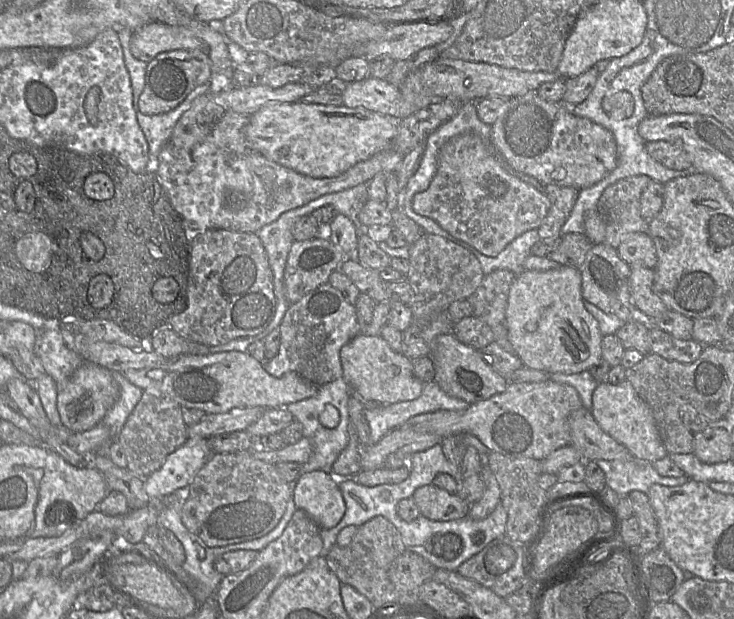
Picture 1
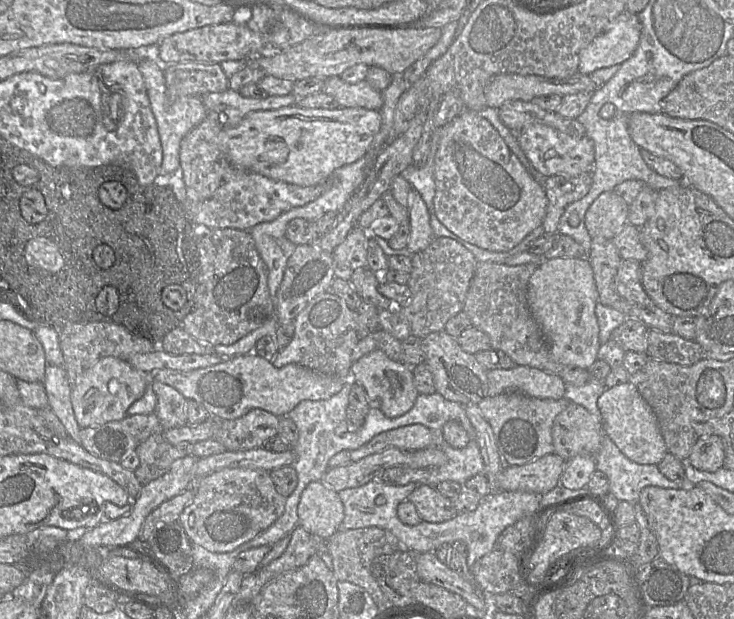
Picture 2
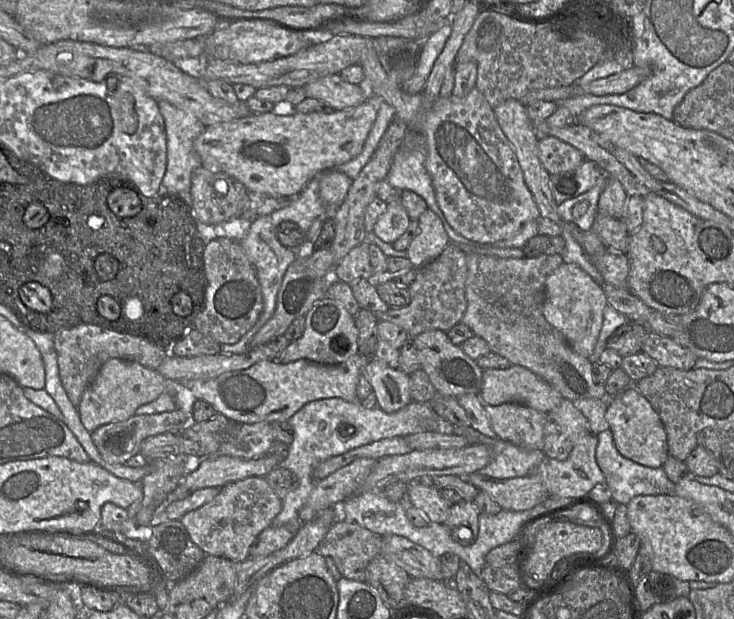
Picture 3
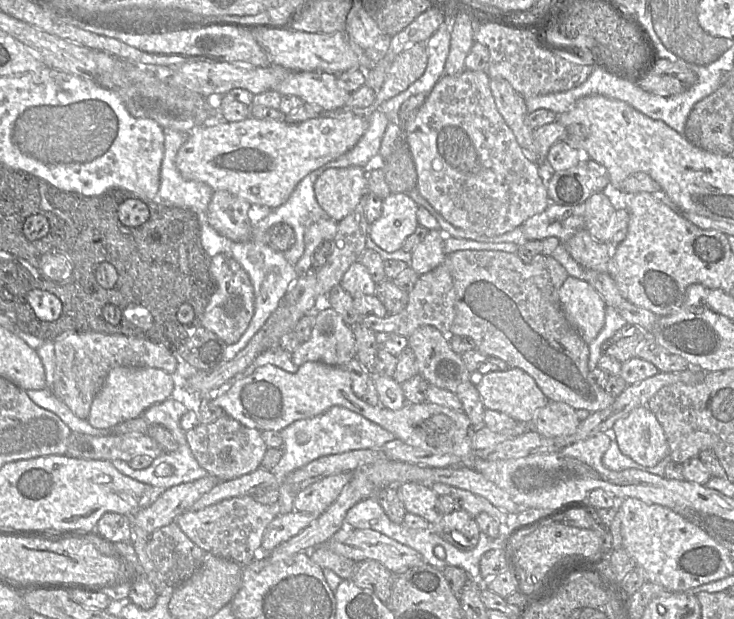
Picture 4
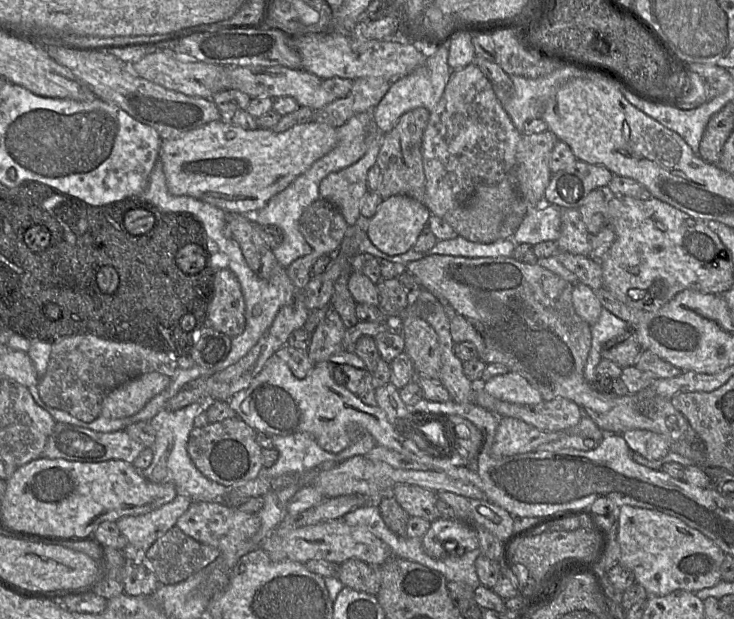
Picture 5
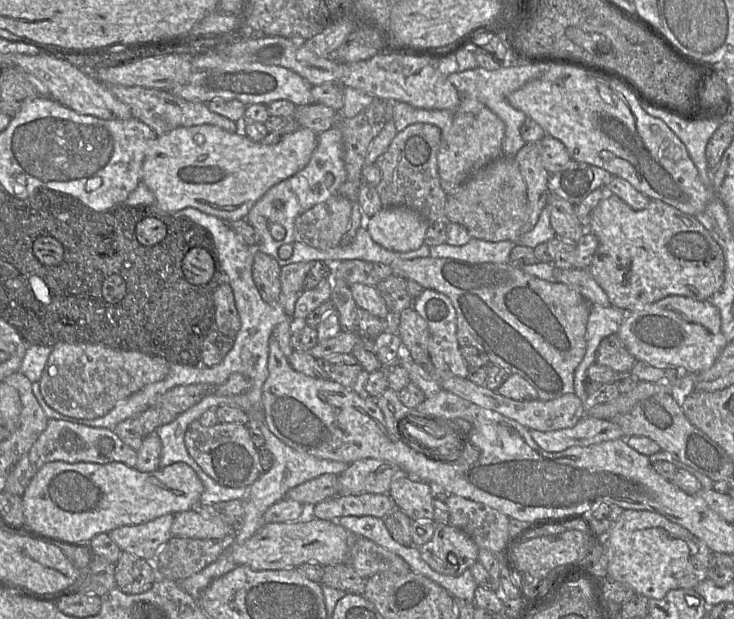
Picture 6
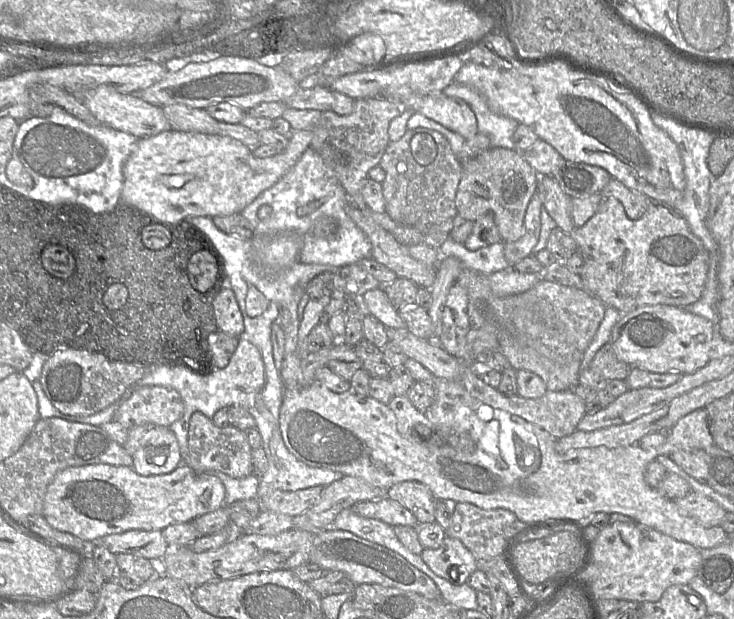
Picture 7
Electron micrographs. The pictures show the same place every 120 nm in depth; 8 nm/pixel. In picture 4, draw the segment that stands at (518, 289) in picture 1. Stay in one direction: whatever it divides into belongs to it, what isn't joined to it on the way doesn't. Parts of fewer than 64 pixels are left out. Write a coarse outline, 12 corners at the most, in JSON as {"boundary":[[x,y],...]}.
{"boundary":[[569,276],[559,290],[567,321],[590,344],[605,324],[603,298]]}

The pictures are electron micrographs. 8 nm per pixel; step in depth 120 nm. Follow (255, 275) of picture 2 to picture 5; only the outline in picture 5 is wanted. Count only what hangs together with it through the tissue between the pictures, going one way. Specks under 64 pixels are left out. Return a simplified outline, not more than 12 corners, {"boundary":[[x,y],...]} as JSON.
{"boundary":[[235,274],[214,278],[208,325],[233,338],[245,330],[245,301]]}

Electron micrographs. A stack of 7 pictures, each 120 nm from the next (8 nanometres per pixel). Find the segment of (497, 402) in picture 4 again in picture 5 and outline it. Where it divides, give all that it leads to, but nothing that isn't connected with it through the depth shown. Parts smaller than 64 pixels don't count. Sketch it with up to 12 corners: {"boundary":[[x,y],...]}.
{"boundary":[[516,372],[480,385],[502,401],[535,405],[539,391]]}

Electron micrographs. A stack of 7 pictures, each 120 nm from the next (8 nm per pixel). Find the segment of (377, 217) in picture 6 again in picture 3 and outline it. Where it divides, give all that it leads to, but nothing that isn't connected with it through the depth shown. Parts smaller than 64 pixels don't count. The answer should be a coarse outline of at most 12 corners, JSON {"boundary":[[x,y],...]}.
{"boundary":[[400,199],[387,204],[372,232],[393,244],[410,217]]}

